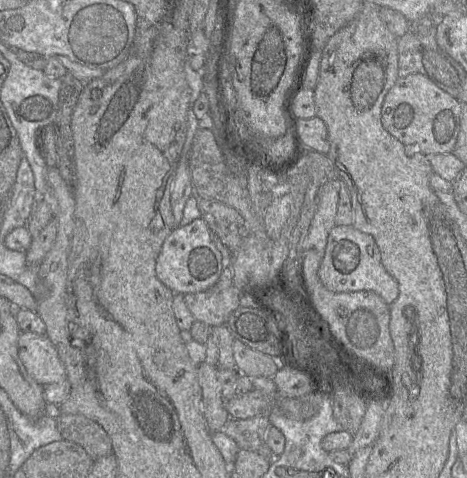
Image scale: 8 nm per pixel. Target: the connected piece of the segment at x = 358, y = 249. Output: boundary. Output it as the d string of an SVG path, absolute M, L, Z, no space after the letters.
M334 226L332 228L327 238L318 276L322 284L330 291L372 291L378 294L387 305L391 305L399 294L396 280L381 263L380 252L373 237L358 231L353 226Z

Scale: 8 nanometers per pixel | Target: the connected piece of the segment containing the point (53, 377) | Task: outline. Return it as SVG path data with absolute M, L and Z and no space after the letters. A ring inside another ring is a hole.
M20 332L18 356L27 373L43 387L66 379L57 349L45 334Z

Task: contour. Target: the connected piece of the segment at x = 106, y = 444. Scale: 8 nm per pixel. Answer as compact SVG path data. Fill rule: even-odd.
M57 414L56 422L62 439L81 446L94 461L112 453L108 434L94 420L79 414Z

